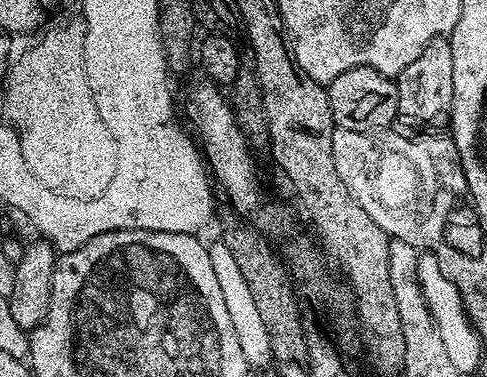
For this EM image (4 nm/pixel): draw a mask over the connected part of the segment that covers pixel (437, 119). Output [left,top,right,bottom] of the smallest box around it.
[394,37,453,131]

